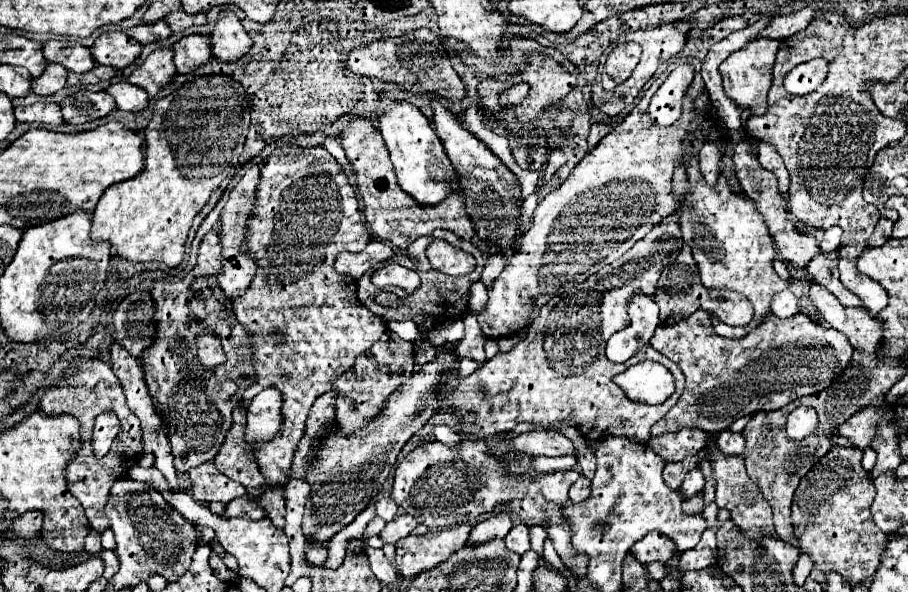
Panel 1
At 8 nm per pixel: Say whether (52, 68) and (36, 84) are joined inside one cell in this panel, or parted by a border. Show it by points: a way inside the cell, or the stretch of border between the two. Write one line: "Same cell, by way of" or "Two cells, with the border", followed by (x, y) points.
Same cell, by way of (38, 84)

